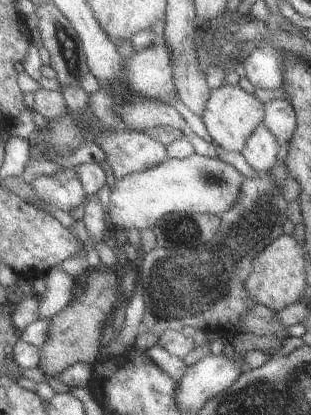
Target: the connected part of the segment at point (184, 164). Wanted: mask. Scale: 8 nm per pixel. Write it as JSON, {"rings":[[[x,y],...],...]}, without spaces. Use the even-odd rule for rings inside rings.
{"rings":[[[197,153],[182,159],[165,159],[157,166],[148,168],[138,173],[131,173],[123,178],[116,179],[115,188],[111,191],[110,204],[105,208],[107,222],[115,230],[126,228],[153,228],[155,223],[169,213],[211,213],[220,217],[238,201],[242,192],[245,176],[219,158],[211,158]]]}

